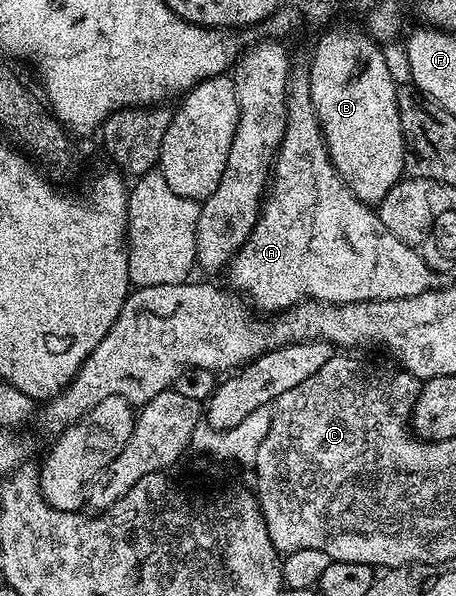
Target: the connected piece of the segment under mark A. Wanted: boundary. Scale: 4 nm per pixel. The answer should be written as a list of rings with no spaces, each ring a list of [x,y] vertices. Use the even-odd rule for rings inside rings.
[[[295,63],[292,64],[290,69],[287,91],[287,126],[285,127],[283,142],[279,144],[279,151],[275,155],[275,163],[269,178],[269,192],[266,194],[259,218],[249,235],[249,239],[236,251],[235,258],[231,260],[230,265],[225,270],[225,276],[231,280],[232,286],[230,285],[230,288],[232,290],[240,289],[240,291],[235,291],[242,294],[252,306],[255,304],[259,309],[268,309],[266,312],[271,315],[282,313],[284,309],[292,309],[295,305],[303,304],[304,301],[322,301],[325,305],[352,305],[357,301],[392,301],[393,299],[421,295],[422,293],[428,293],[430,289],[440,288],[440,274],[431,269],[429,263],[425,263],[425,259],[421,259],[421,255],[417,255],[417,251],[413,251],[405,243],[401,243],[401,239],[397,239],[397,235],[393,235],[393,231],[389,231],[389,227],[385,227],[385,223],[381,223],[378,212],[372,206],[366,205],[361,199],[357,199],[357,195],[353,195],[353,191],[349,191],[349,187],[333,167],[327,144],[323,138],[323,128],[319,125],[313,107],[311,79],[306,64],[299,65],[299,63]]]

